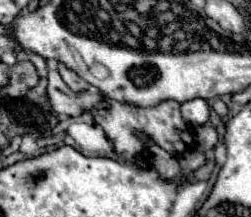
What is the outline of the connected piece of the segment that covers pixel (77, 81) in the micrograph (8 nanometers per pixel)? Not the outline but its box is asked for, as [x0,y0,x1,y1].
[58,63,88,93]

